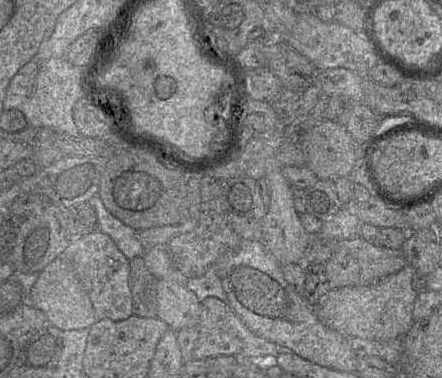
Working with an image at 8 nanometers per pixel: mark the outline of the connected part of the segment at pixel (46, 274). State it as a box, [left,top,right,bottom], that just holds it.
[27,256,98,331]

